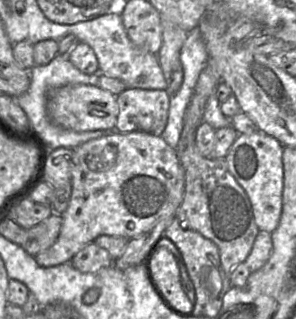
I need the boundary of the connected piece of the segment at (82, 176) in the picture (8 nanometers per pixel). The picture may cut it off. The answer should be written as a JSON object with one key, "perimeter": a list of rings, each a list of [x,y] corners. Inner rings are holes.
{"perimeter":[[[113,131],[89,140],[73,149],[71,156],[72,192],[68,207],[61,214],[62,225],[57,240],[34,256],[42,267],[70,263],[73,256],[101,235],[132,239],[156,223],[162,216],[176,216],[184,194],[185,176],[177,151],[162,136],[133,131]]]}

